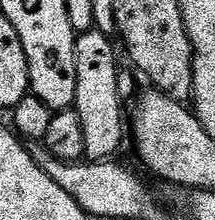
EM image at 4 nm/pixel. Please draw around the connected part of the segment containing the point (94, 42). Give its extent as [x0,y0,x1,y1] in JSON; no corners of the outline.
[74,27,126,161]

